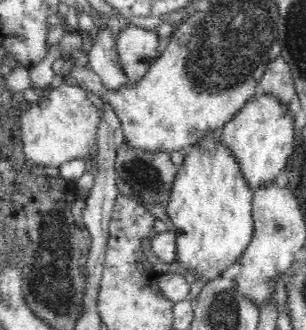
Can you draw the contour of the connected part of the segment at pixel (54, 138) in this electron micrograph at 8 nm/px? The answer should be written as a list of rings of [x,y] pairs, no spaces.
[[[63,83],[55,88],[49,88],[41,93],[39,101],[30,104],[30,108],[20,117],[20,132],[25,157],[32,163],[43,165],[43,167],[59,167],[72,159],[89,159],[89,153],[97,141],[100,121],[100,110],[87,98],[87,92],[81,86]]]

